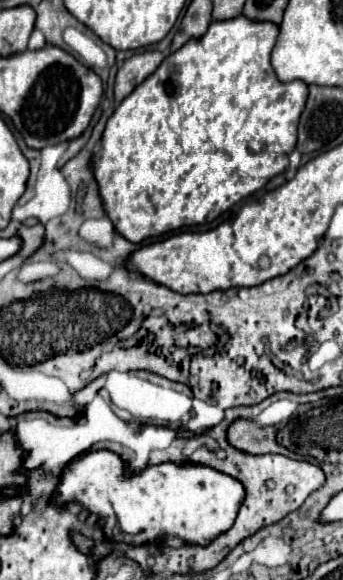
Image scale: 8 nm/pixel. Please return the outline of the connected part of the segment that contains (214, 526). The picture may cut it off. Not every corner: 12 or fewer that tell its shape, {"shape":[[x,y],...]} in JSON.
{"shape":[[112,451],[68,463],[60,501],[132,545],[208,545],[244,487],[162,463],[128,475]]}

